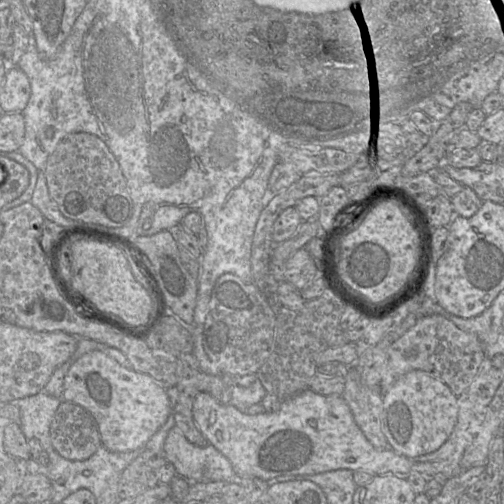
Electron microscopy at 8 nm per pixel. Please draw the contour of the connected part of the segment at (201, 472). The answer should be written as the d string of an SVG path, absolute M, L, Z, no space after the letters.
M176 426L168 431L163 450L164 456L173 463L178 475L191 482L223 481L242 485L243 478L256 478L239 476L235 473L230 461L214 446L197 446L189 442Z

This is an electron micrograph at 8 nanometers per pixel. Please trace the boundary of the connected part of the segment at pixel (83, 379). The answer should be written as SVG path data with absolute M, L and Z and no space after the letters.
M99 350L69 361L62 401L83 407L95 419L102 445L115 452L143 449L171 415L167 389L147 374L125 368Z

